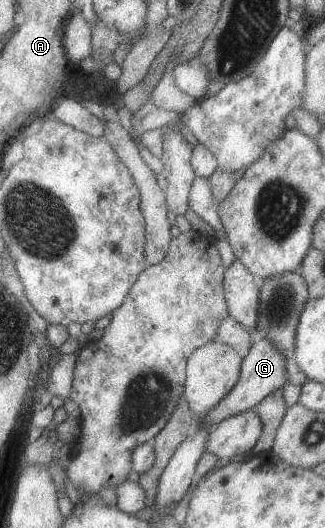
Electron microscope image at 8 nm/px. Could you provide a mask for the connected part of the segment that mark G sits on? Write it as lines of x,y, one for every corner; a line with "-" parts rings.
267,339
254,343
249,349
248,355
242,361
240,376
233,389
221,398
209,411
200,417
200,425
209,428
209,431
216,425
219,425
224,419
229,416
243,413
245,410
250,410
265,399
274,389
283,388
286,380
288,380
287,369
285,368
285,355
278,349
273,347
273,344

